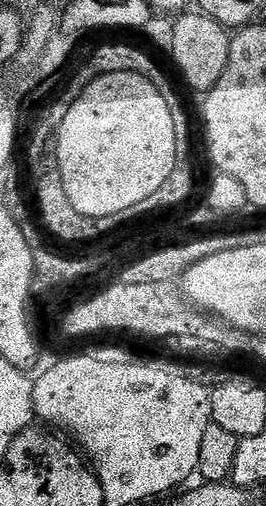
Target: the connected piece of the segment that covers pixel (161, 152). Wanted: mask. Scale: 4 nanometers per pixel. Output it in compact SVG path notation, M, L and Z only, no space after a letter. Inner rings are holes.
M112 73L92 81L79 95L79 99L71 104L71 109L63 115L62 125L59 126L56 135L57 172L60 173L61 182L67 191L67 199L71 199L71 207L75 207L75 211L79 211L88 217L113 216L119 211L134 206L135 203L143 203L143 199L155 194L155 191L170 178L171 171L176 165L176 143L179 140L179 134L177 134L177 121L173 117L176 117L175 110L167 107L167 99L143 75L138 73Z

